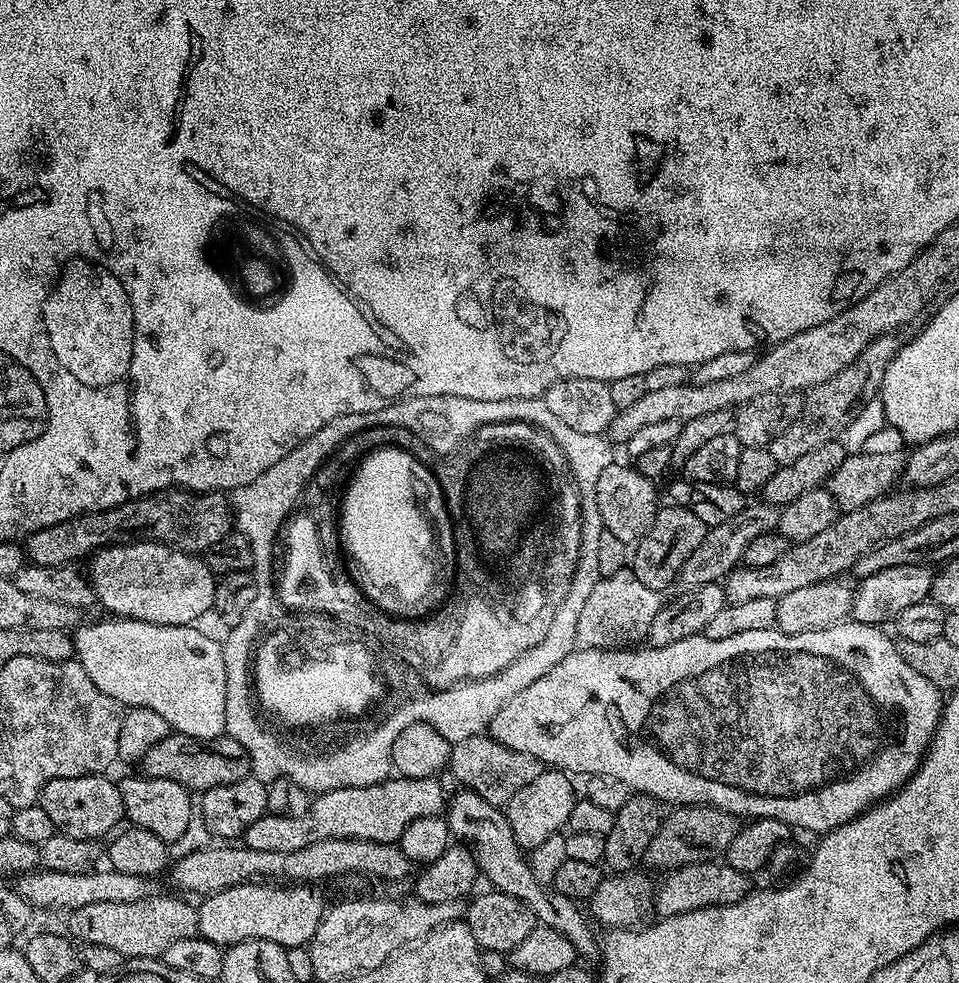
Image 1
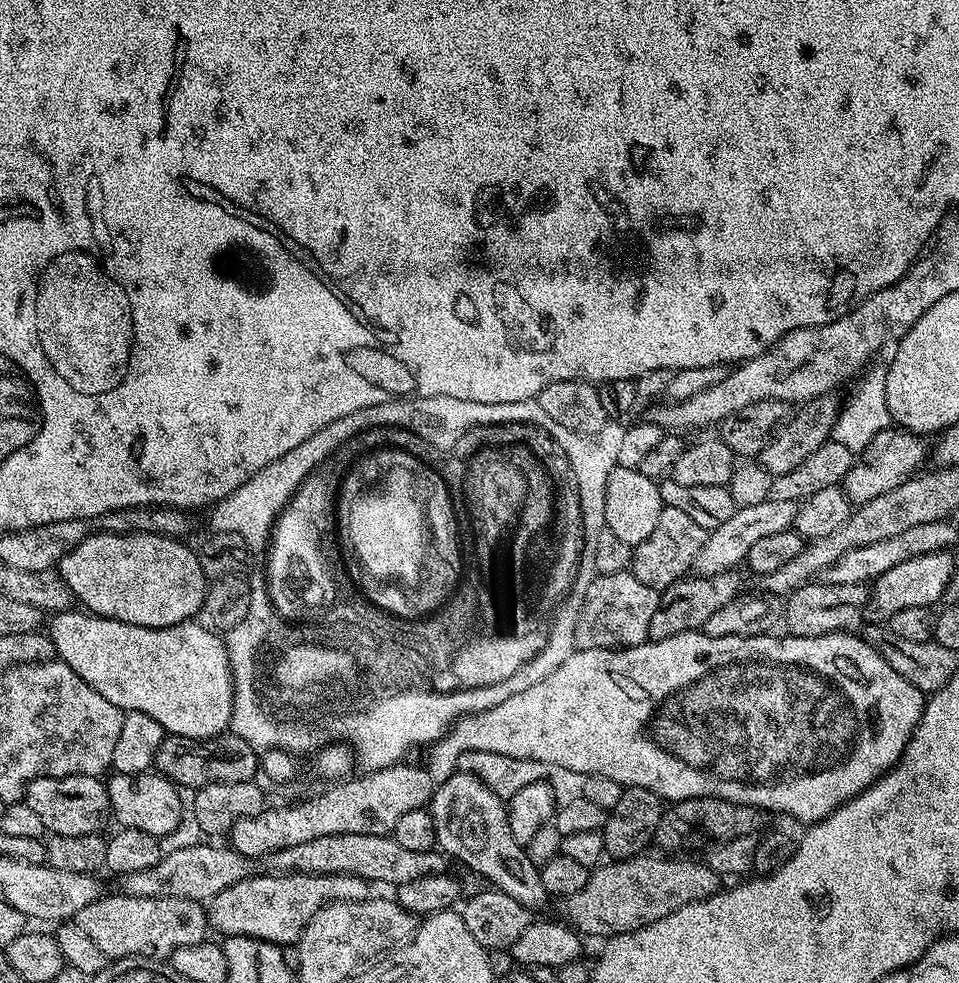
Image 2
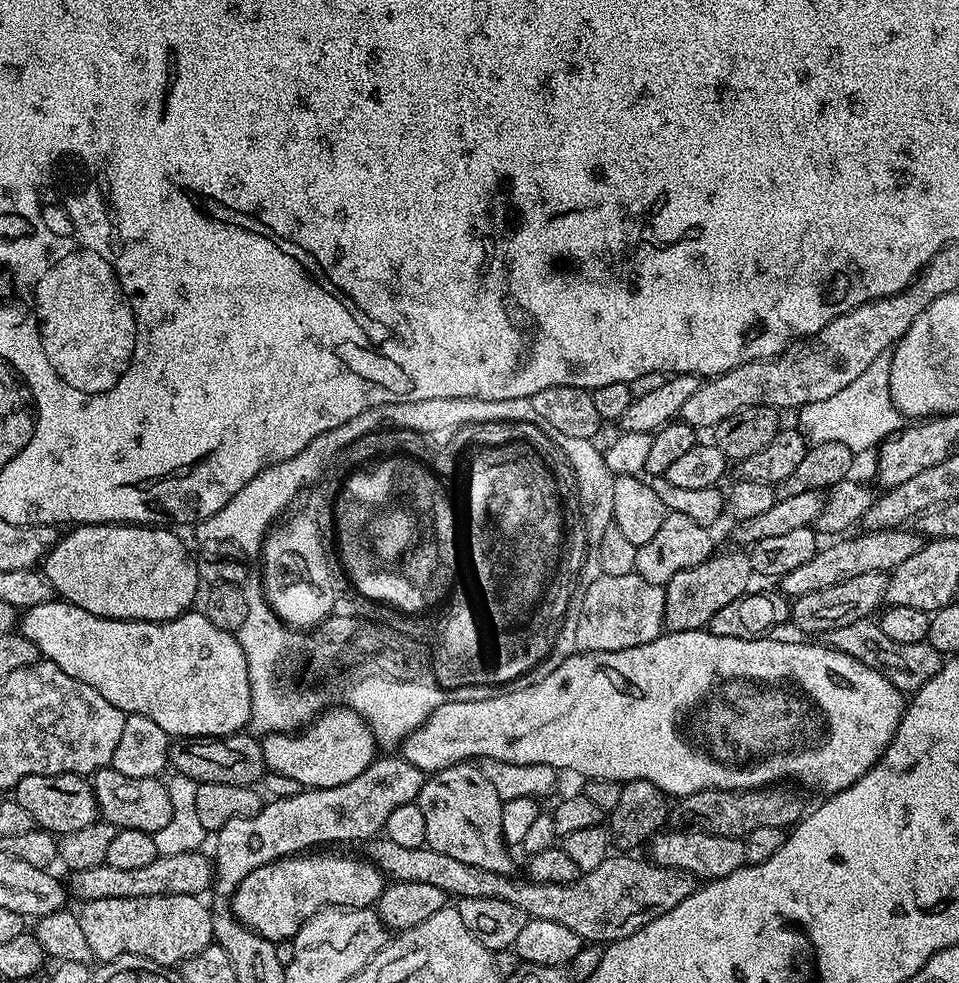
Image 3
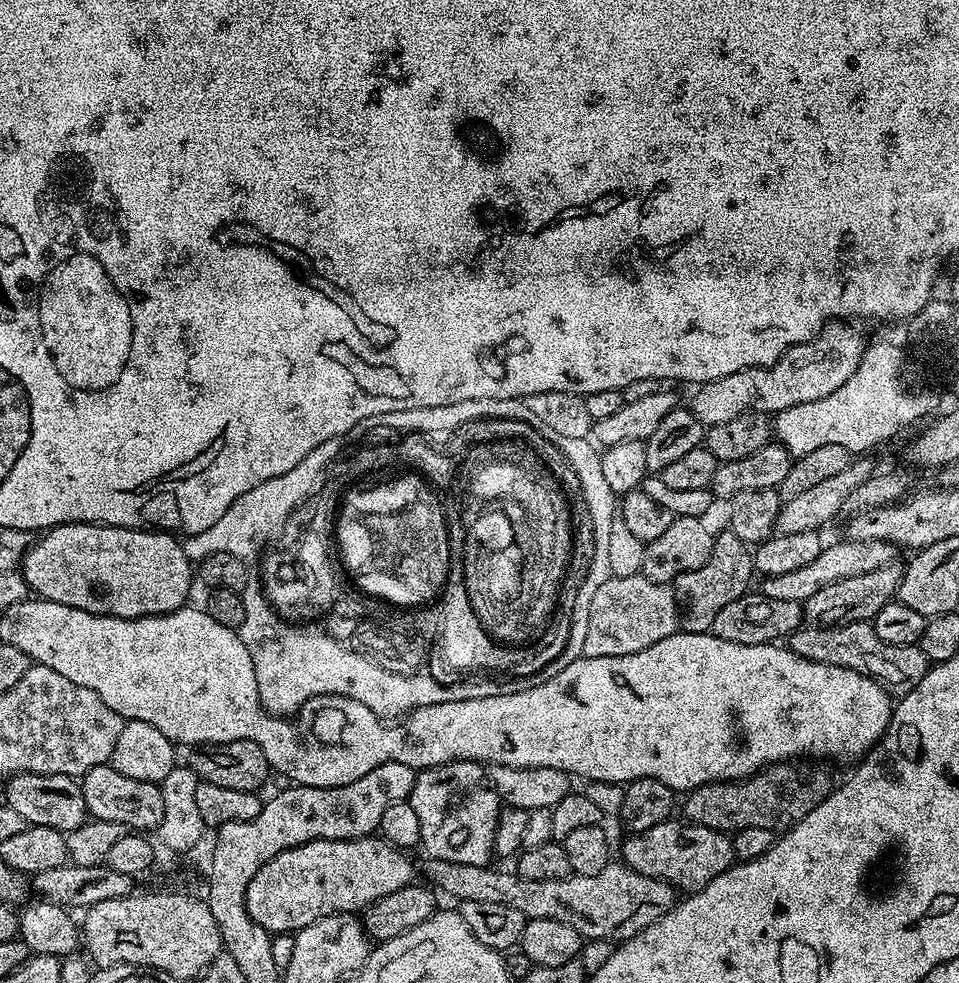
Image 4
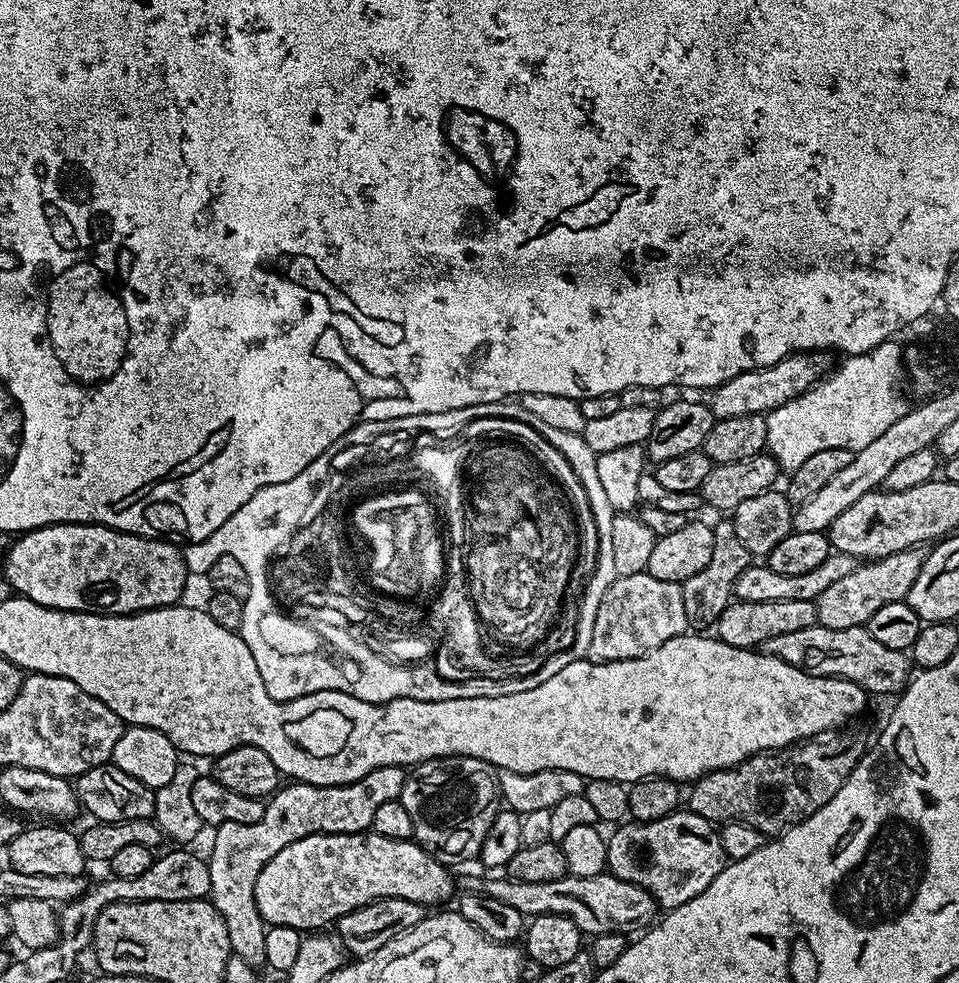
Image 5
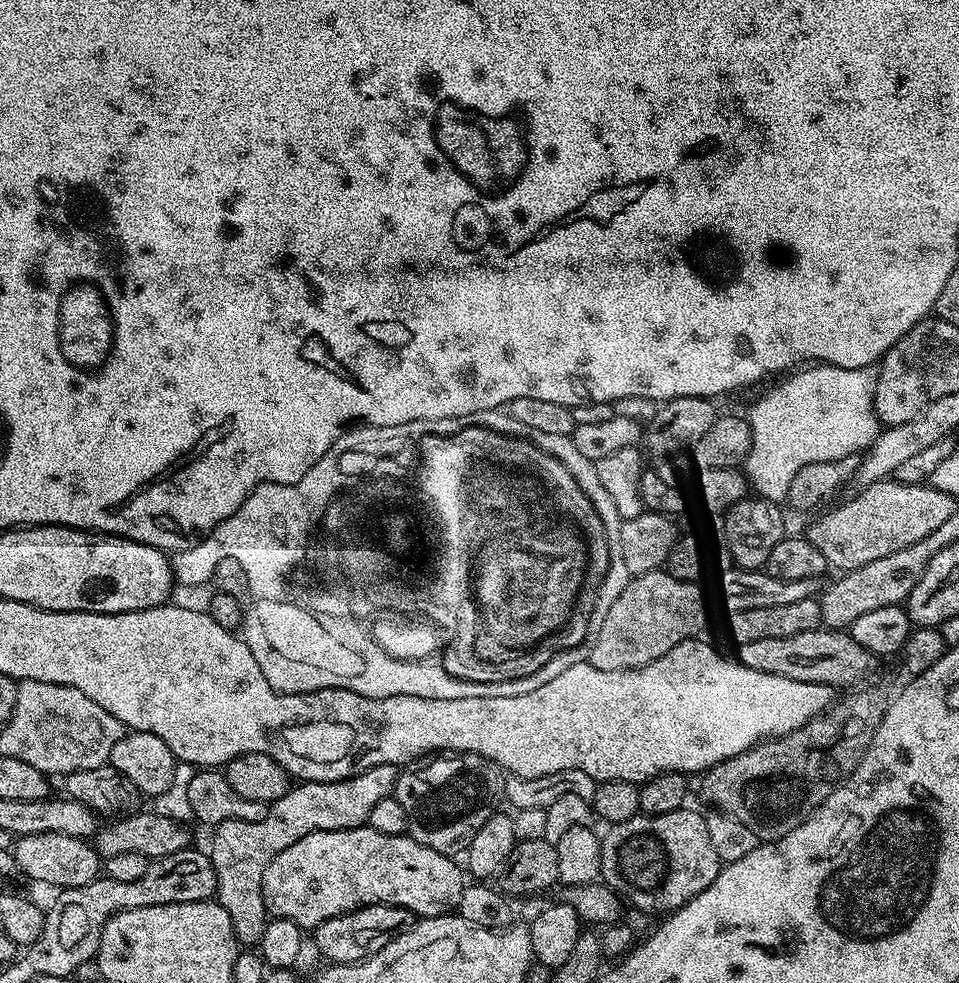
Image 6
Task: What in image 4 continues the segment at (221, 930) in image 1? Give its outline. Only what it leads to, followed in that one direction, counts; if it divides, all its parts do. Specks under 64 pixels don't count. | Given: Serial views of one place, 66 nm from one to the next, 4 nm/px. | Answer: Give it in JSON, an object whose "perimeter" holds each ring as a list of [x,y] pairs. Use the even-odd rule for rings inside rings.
{"perimeter":[[[375,835],[363,836],[357,840],[306,842],[270,858],[270,862],[266,862],[262,870],[258,870],[254,878],[250,878],[250,886],[246,886],[244,895],[244,910],[250,914],[250,918],[254,918],[258,926],[262,926],[270,934],[295,934],[327,916],[356,914],[367,909],[378,898],[386,898],[386,894],[394,894],[394,890],[402,890],[417,879],[417,865],[415,868],[408,861],[408,856],[407,851],[395,848],[387,840]]]}

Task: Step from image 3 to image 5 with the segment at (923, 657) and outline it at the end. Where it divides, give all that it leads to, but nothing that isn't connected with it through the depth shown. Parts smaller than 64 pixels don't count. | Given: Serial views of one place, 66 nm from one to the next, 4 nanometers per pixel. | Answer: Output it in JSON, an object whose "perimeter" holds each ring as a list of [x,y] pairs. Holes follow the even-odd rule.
{"perimeter":[[[814,623],[806,630],[793,630],[791,634],[778,634],[778,638],[770,638],[764,645],[762,651],[767,656],[777,656],[790,666],[801,668],[812,676],[840,676],[843,680],[854,682],[862,686],[869,694],[875,692],[899,693],[907,685],[910,679],[910,656],[908,652],[890,650],[890,646],[882,646],[875,638],[870,638],[867,627],[847,628],[846,630],[830,630],[823,628],[821,624]]]}

